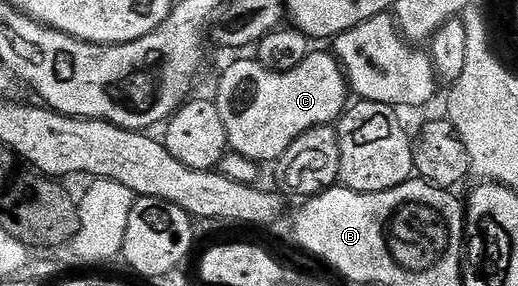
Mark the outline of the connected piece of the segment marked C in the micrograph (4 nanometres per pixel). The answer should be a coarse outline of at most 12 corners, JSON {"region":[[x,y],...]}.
{"region":[[331,51],[289,72],[236,60],[214,99],[228,147],[279,161],[332,126],[350,85]]}

